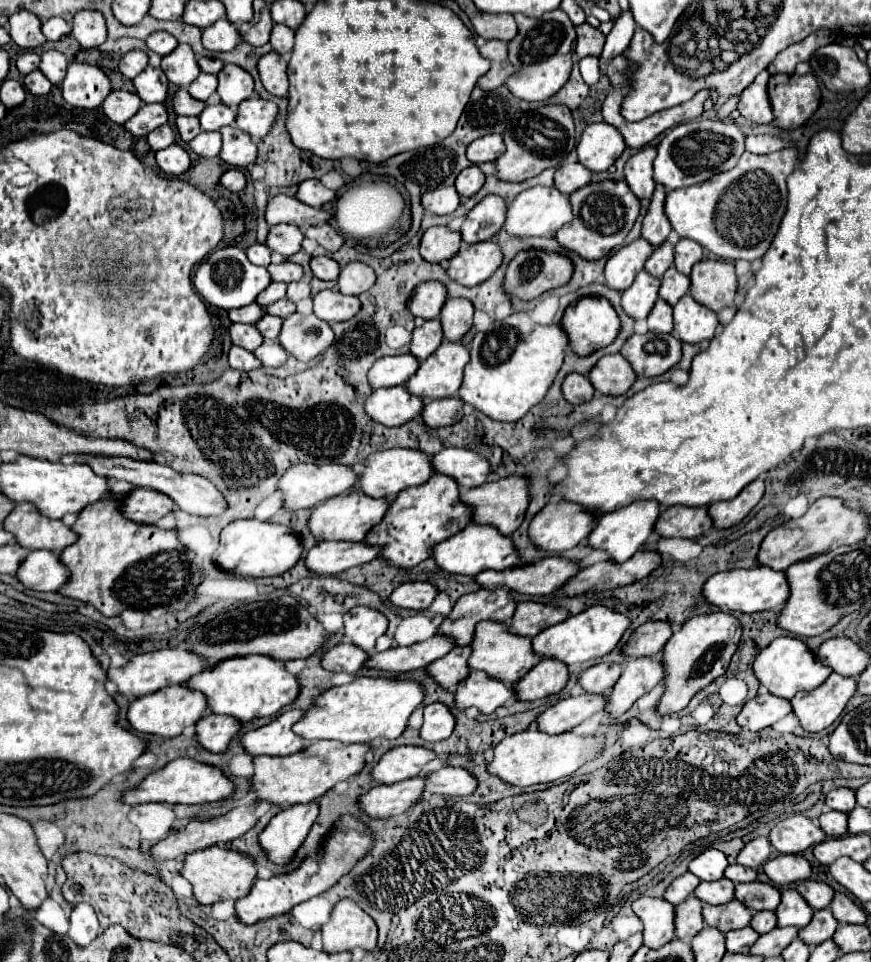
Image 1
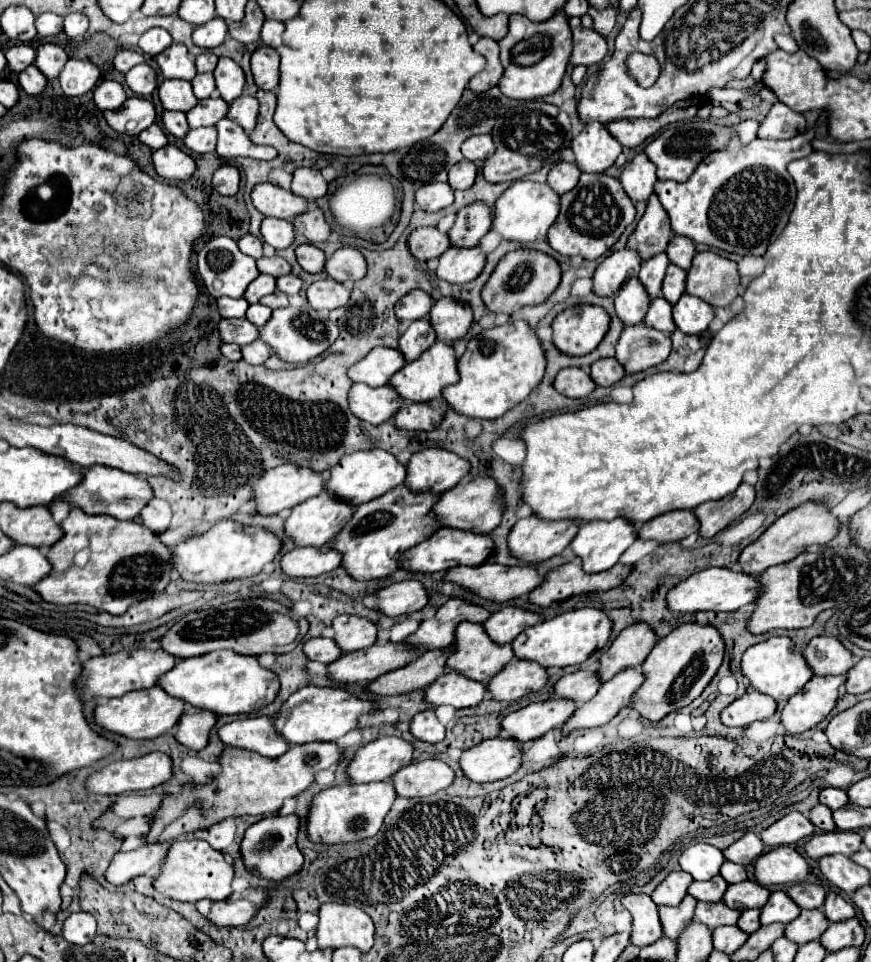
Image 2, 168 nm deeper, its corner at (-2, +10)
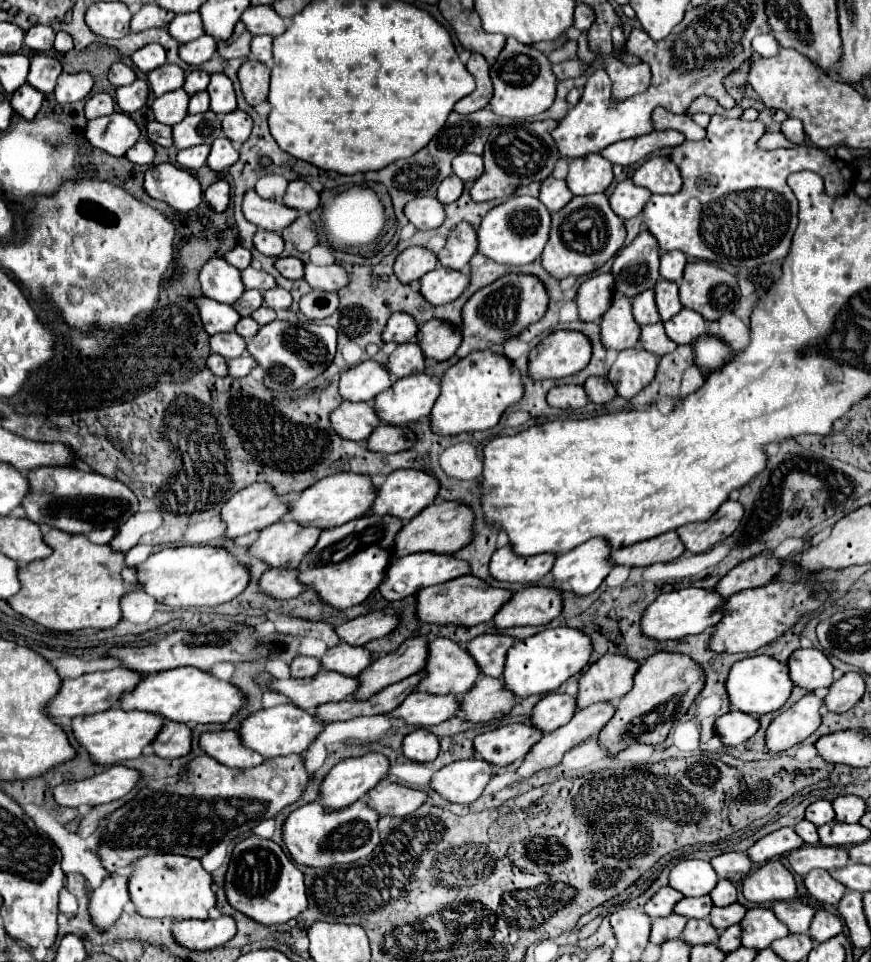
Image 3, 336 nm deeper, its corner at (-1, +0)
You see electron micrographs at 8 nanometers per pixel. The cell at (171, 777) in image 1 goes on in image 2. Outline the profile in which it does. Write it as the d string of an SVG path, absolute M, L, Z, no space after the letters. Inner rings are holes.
M148 753L130 761L116 761L88 779L88 789L102 795L152 789L172 779L172 759L166 753Z

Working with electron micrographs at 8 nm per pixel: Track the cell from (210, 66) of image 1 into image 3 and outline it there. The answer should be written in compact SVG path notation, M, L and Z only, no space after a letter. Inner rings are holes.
M191 71L187 77L185 77L185 83L183 83L183 89L189 93L189 95L195 95L199 91L205 91L209 85L209 73L205 71Z

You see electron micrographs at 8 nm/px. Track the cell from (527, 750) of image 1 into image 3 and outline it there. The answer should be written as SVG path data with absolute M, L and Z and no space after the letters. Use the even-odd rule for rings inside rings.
M481 757L453 761L431 777L431 789L449 803L473 803L487 781L491 779L491 765Z

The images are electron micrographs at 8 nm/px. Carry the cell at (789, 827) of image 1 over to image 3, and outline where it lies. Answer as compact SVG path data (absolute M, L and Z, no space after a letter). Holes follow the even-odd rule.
M783 827L777 829L765 837L761 837L755 845L751 845L745 853L751 859L751 863L765 863L773 857L779 857L783 853L789 853L793 849L799 849L803 843L799 839L799 835L795 835L793 827Z

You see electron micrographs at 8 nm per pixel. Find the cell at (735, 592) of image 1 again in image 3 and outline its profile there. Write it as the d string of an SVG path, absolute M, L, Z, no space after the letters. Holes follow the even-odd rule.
M685 587L679 591L663 593L643 611L641 623L639 623L641 633L657 641L675 641L687 635L703 633L707 627L713 627L713 623L717 623L717 607L721 607L721 603L725 603L721 595L715 595L715 591L697 589L697 587Z

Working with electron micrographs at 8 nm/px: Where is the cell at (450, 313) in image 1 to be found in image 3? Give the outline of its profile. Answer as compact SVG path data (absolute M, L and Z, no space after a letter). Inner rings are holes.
M429 321L417 331L417 345L421 347L425 359L445 361L455 355L461 343L461 333L447 323Z

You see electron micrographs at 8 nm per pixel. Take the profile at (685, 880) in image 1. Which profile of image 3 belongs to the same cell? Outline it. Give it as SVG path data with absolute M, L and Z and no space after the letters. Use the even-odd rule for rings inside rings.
M661 887L661 889L645 903L643 911L645 911L651 919L655 919L655 917L667 917L667 915L673 911L675 903L677 903L681 897L683 897L683 895L681 895L679 891L673 891L673 889L669 889L669 887Z

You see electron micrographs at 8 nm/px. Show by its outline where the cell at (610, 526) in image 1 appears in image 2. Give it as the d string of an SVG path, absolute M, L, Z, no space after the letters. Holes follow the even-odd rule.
M624 515L612 521L588 521L580 525L572 551L584 563L586 573L600 573L618 563L620 555L638 539L638 529Z

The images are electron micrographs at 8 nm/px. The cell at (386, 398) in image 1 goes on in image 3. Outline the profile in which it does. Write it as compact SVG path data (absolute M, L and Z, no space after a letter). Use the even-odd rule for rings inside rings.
M343 401L331 415L331 429L349 441L363 441L367 439L373 429L379 425L371 403L349 403Z

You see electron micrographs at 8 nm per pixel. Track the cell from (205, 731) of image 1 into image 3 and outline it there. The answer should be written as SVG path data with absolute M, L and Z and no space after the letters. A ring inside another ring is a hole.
M165 721L157 737L153 739L151 747L153 747L153 753L163 759L183 757L191 751L191 729L183 723Z

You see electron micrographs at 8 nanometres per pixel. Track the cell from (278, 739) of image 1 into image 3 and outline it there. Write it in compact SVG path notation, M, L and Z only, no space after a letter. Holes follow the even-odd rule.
M205 731L199 737L199 747L205 755L213 757L215 761L227 767L255 767L263 761L257 751L249 751L249 747L241 745L235 731Z

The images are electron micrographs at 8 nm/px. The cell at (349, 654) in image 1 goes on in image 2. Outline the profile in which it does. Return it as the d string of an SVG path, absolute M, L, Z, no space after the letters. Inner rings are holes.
M318 637L318 639L308 639L304 643L304 653L312 661L332 663L332 661L336 661L342 655L342 649L338 647L338 643L334 639Z

